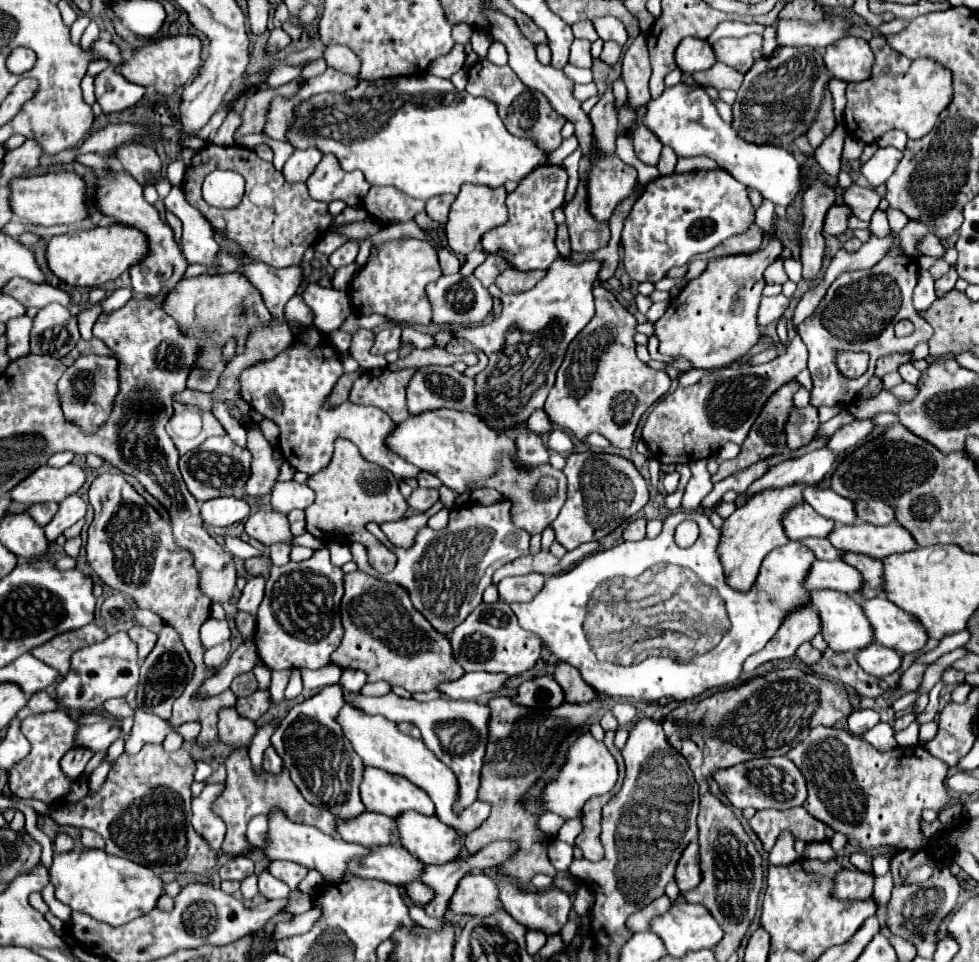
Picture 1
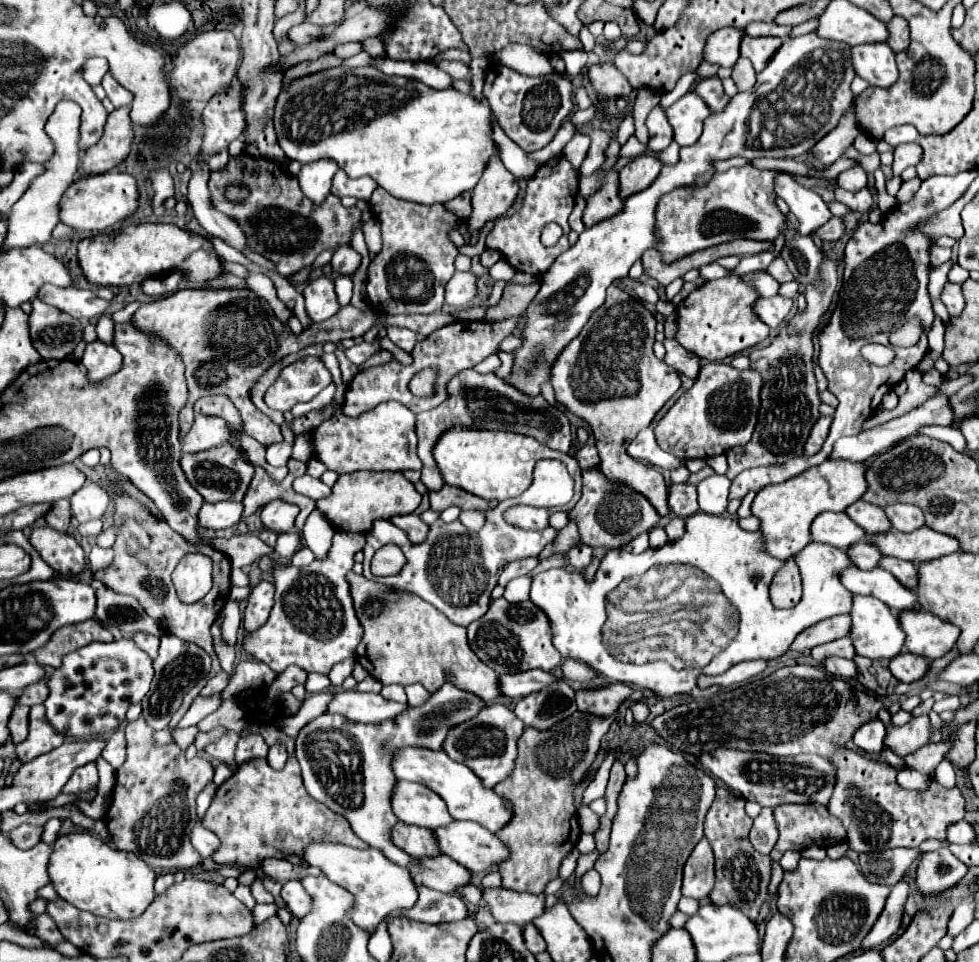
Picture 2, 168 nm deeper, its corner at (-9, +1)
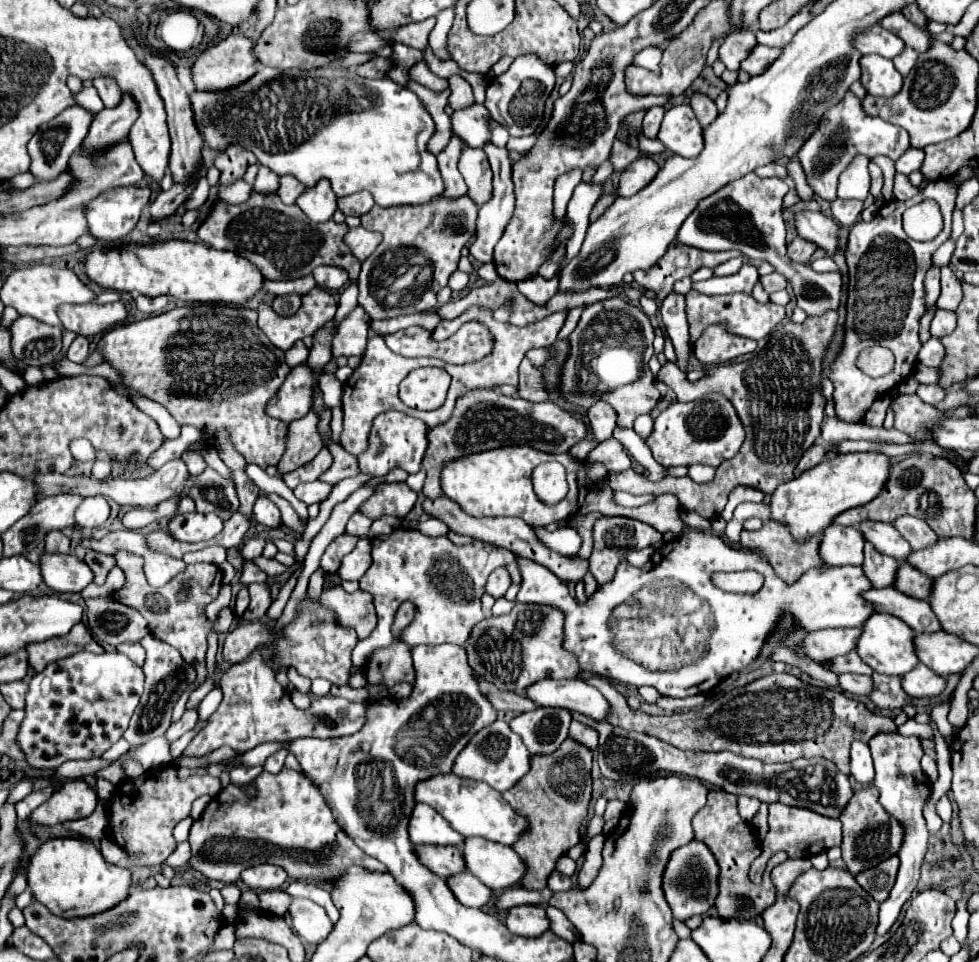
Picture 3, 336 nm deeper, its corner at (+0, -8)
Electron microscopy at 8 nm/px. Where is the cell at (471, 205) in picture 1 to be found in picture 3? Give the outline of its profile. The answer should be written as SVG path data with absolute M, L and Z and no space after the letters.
M466 148L460 156L458 170L466 180L468 196L474 200L474 204L486 204L492 198L492 170L484 150Z

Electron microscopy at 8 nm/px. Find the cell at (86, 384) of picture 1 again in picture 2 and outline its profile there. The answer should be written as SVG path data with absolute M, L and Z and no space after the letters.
M95 339L85 345L81 363L87 367L87 375L91 381L101 381L121 369L121 353L115 347Z

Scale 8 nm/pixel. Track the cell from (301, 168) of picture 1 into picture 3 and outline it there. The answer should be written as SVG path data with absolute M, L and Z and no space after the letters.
M322 178L304 190L302 196L296 198L296 204L312 222L326 222L336 210L336 194L330 190L330 182Z

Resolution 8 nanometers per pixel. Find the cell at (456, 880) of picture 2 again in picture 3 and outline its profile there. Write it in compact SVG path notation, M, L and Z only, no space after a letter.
M468 870L448 876L446 884L452 890L454 898L468 908L482 908L486 902L492 900L492 890L478 882L478 878L474 878L472 874L468 874Z

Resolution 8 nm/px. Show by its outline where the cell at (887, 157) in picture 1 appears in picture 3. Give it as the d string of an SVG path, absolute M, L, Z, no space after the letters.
M908 148L898 160L896 160L896 172L900 174L910 174L914 170L918 170L922 166L922 160L924 160L924 152L918 150L918 148Z

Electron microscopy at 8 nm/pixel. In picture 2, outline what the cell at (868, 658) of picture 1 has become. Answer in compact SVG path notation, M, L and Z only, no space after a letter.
M901 653L897 657L893 657L889 661L889 669L891 673L903 681L903 683L911 683L917 681L921 677L927 675L929 671L929 661L925 661L921 655L913 655L913 653Z

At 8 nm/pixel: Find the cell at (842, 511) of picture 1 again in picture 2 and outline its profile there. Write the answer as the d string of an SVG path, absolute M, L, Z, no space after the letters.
M855 501L849 509L847 515L851 515L851 519L855 523L859 523L869 535L877 535L877 533L887 533L891 531L891 521L887 521L887 515L881 507L875 507L871 503L865 501Z

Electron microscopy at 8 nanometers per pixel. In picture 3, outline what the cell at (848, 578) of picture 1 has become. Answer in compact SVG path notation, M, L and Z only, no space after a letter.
M890 586L888 588L870 588L862 594L862 598L866 602L870 602L876 612L886 612L886 614L900 618L916 634L940 630L940 622L934 616L934 612L930 610L930 604L926 600L916 600Z

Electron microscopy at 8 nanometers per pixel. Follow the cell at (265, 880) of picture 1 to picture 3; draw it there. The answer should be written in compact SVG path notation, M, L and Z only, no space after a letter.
M292 898L288 916L294 932L312 944L326 940L332 930L332 922L326 916L326 910L308 898Z

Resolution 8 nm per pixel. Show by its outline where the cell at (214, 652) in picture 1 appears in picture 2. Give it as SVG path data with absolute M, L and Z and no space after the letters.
M221 671L213 679L209 679L209 683L201 689L201 695L203 697L209 697L209 695L215 695L215 693L221 693L225 689L225 685L227 685L227 673Z

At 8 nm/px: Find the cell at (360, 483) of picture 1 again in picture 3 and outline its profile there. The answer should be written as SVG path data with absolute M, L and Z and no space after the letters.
M382 482L376 486L374 494L360 504L358 512L362 512L370 520L382 518L386 514L405 518L412 510L414 502L416 502L416 492L412 492L404 482L402 484Z

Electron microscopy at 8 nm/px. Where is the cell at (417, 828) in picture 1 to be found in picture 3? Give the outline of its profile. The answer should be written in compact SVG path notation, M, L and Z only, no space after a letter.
M466 838L462 844L462 858L466 870L494 892L518 886L524 876L524 864L510 846L484 838Z

